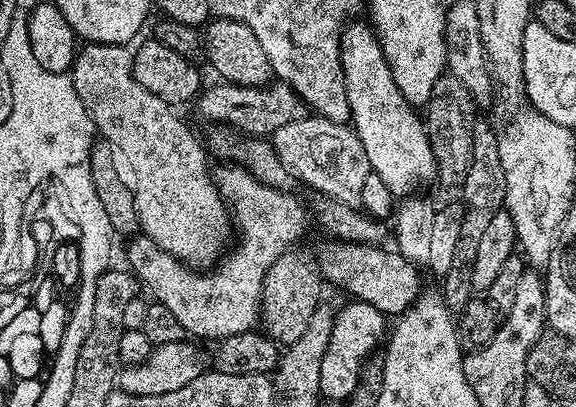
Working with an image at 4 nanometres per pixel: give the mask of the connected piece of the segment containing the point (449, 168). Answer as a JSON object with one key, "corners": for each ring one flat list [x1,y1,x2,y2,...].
{"corners":[[450,76,437,80,425,107,425,125,435,157,438,185,458,187,465,180,473,156,473,128,477,121,475,113,475,101,471,99,469,88,465,88,461,80]]}

